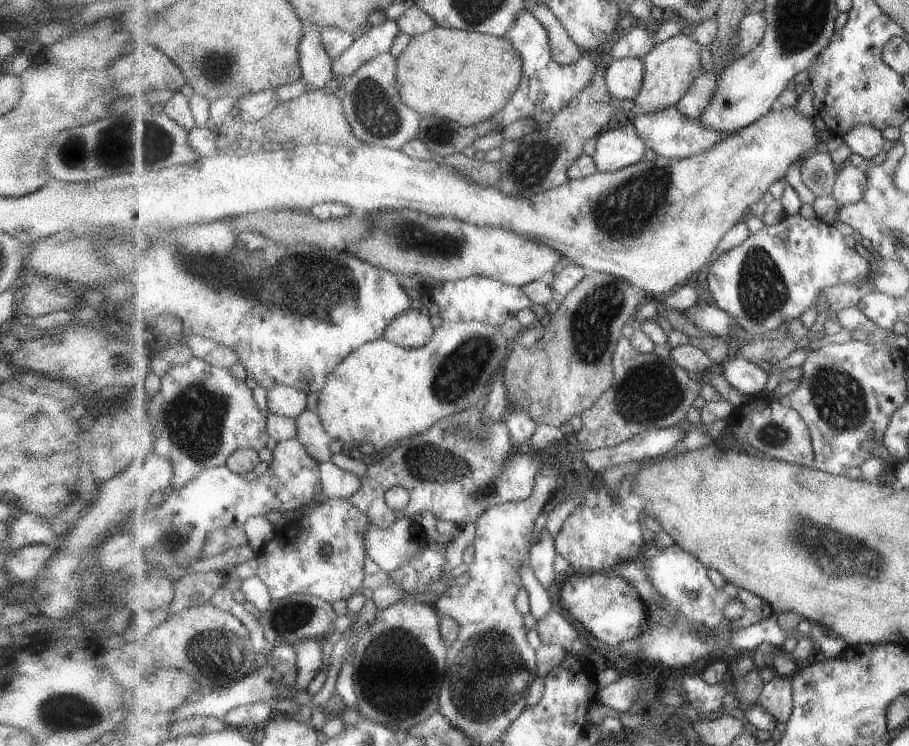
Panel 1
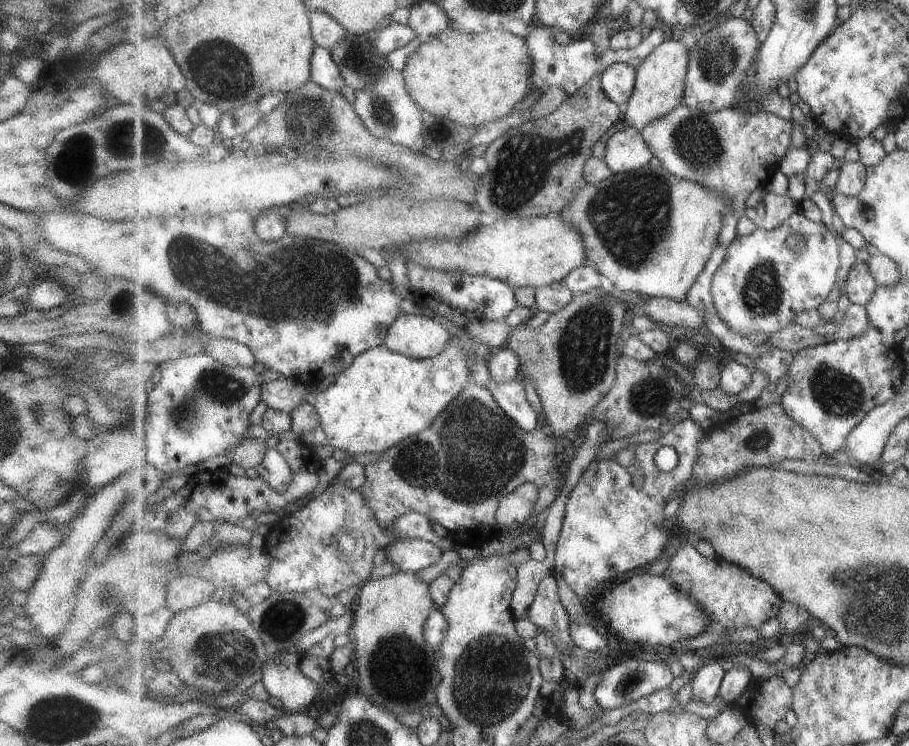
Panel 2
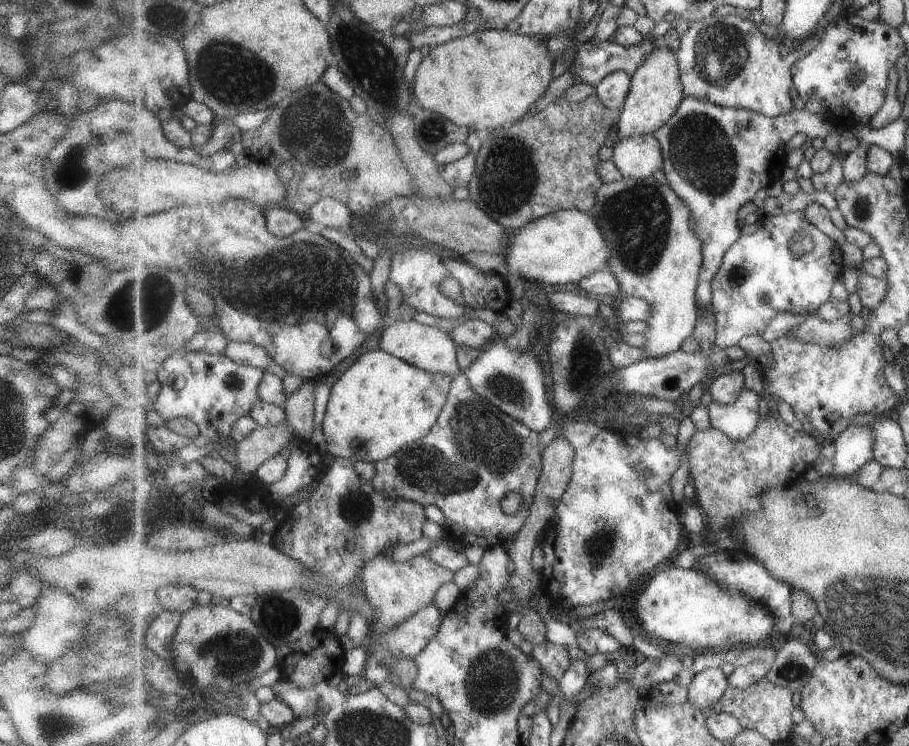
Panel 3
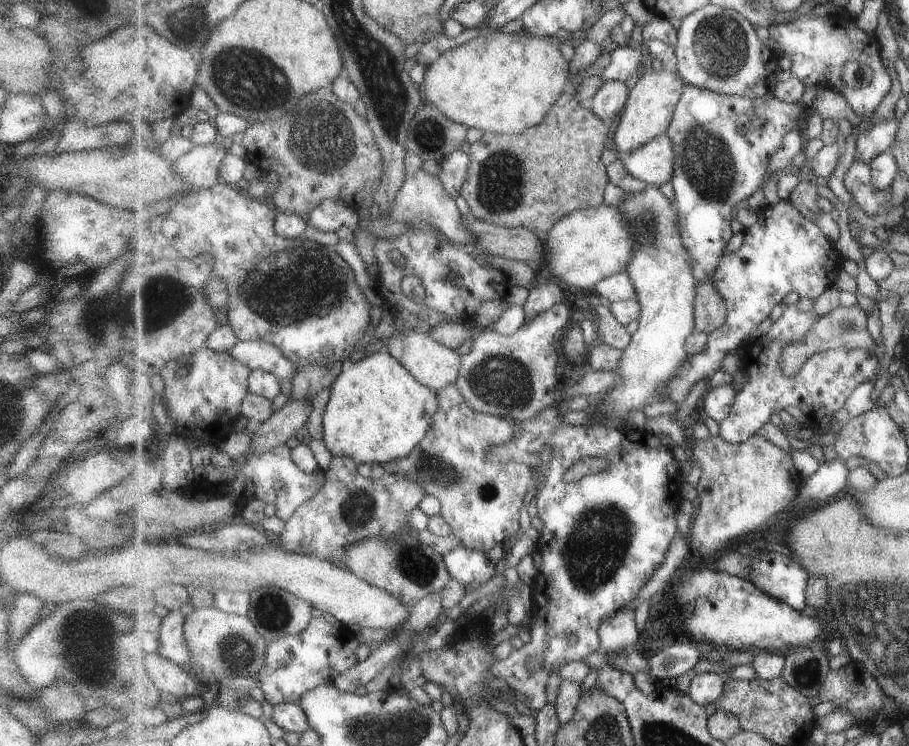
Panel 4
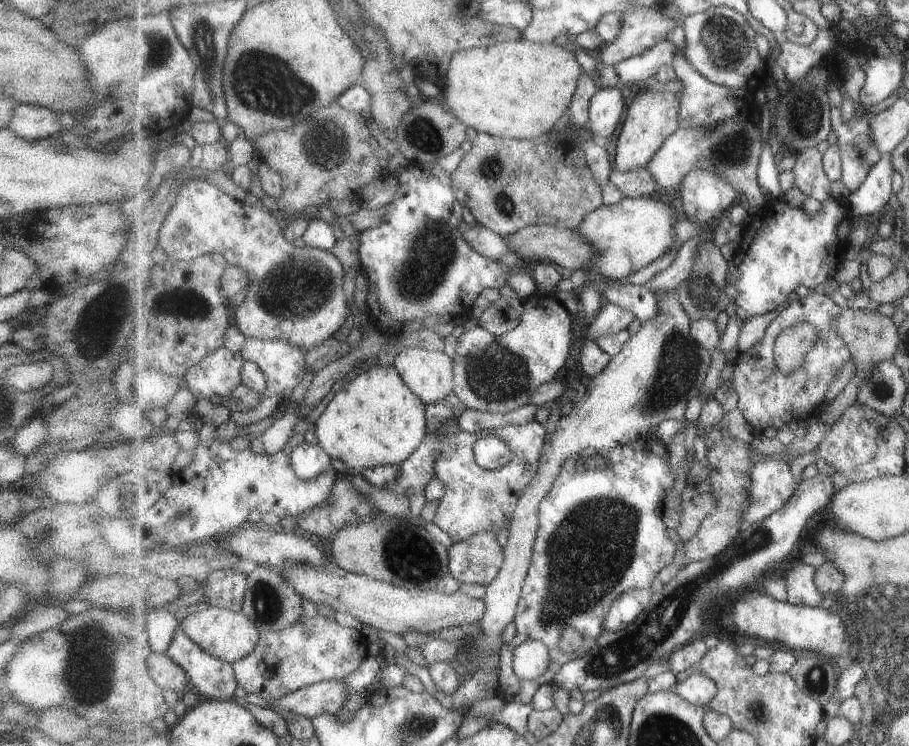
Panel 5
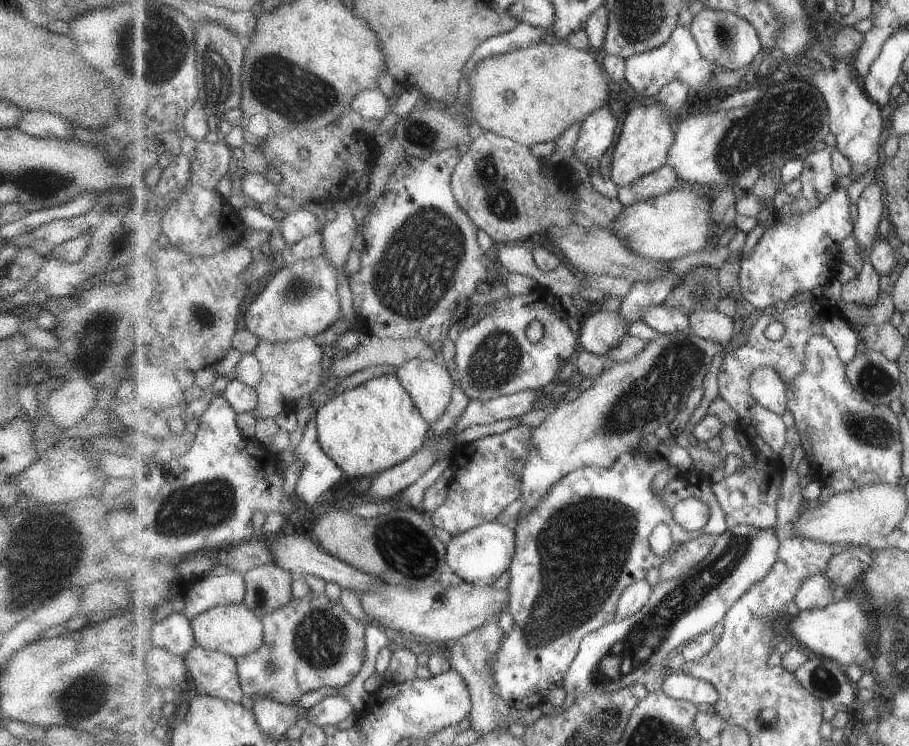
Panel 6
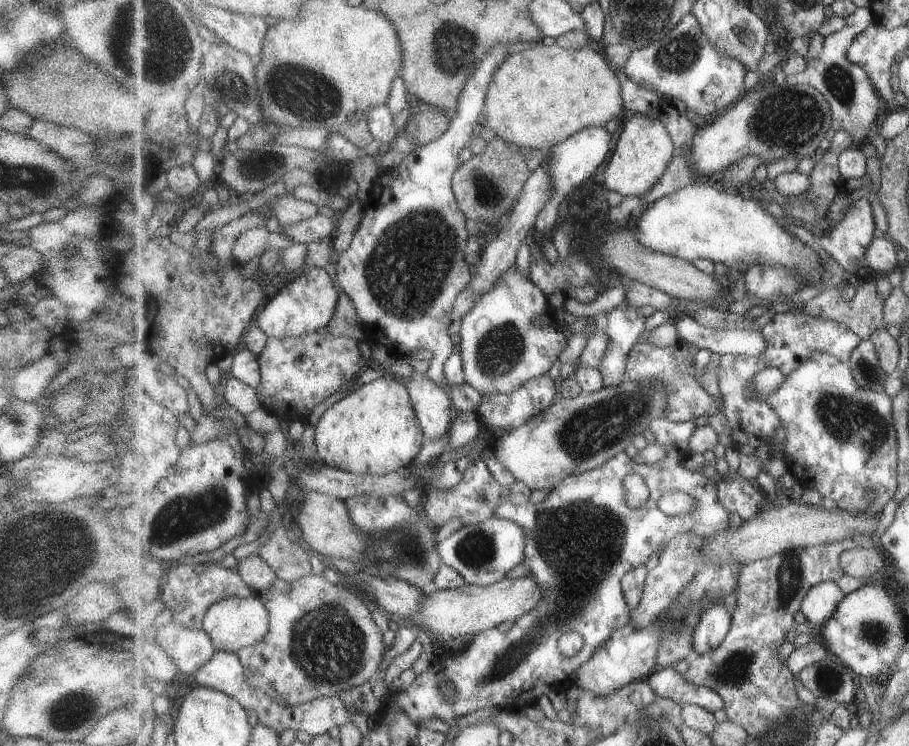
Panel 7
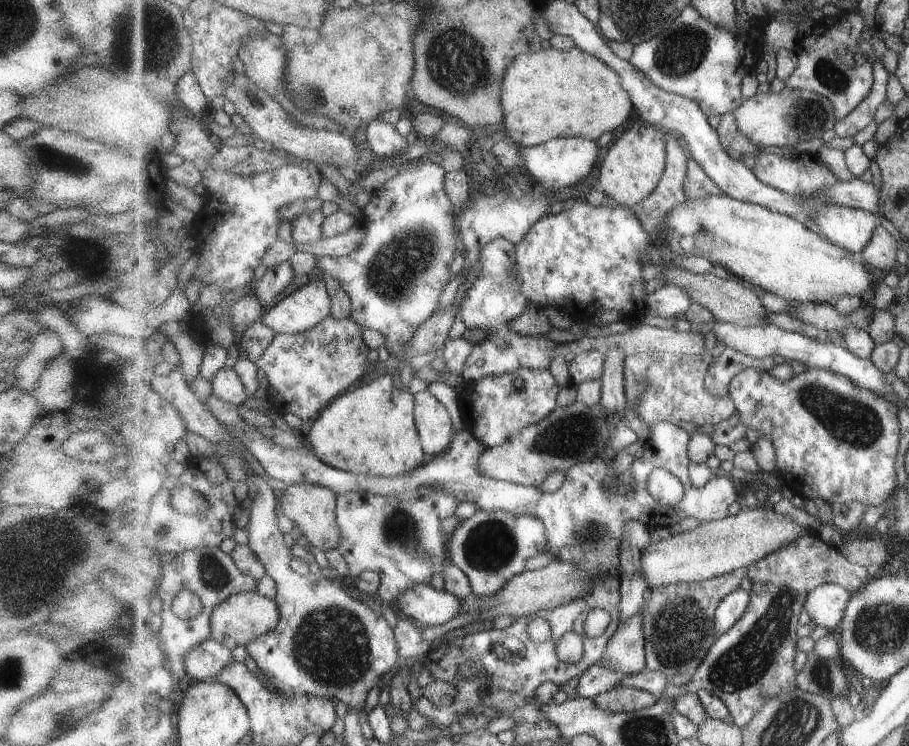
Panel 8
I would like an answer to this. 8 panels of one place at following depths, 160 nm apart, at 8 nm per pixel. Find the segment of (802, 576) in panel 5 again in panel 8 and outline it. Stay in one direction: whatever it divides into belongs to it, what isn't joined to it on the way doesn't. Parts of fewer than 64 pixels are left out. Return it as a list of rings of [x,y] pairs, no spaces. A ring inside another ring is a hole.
[[[827,583],[809,594],[804,609],[815,625],[825,627],[829,632],[836,632],[843,621],[851,596],[847,588]]]

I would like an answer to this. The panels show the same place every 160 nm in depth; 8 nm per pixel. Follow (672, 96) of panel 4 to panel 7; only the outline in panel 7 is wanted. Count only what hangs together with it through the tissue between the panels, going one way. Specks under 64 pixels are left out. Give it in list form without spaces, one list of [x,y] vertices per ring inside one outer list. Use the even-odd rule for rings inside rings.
[[[635,115],[626,122],[605,168],[605,187],[609,192],[619,193],[624,198],[644,196],[663,178],[675,158],[675,148],[670,132],[658,117]]]

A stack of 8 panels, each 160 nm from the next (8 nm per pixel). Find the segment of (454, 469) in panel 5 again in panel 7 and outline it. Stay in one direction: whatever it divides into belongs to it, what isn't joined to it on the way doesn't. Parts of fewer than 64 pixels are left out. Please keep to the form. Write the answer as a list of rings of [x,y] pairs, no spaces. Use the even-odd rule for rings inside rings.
[[[479,458],[475,460],[473,465],[465,472],[463,480],[447,492],[439,492],[439,490],[428,490],[428,497],[425,503],[426,522],[438,531],[441,526],[447,525],[453,518],[460,519],[465,524],[474,524],[489,520],[494,517],[495,510],[505,502],[517,502],[517,504],[525,504],[530,500],[531,489],[529,489],[523,482],[516,481],[511,488],[503,488],[495,476],[491,474],[491,470],[487,468],[485,460]]]

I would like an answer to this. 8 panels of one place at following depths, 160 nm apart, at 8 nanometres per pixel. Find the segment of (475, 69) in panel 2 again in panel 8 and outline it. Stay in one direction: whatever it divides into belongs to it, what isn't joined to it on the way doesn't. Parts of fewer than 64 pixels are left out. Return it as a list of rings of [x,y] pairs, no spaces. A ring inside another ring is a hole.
[[[577,46],[569,51],[543,48],[539,52],[525,53],[515,58],[503,78],[501,105],[504,113],[501,130],[515,143],[525,147],[540,146],[558,137],[596,141],[605,132],[611,132],[615,128],[618,130],[619,126],[623,126],[634,109],[618,72]]]

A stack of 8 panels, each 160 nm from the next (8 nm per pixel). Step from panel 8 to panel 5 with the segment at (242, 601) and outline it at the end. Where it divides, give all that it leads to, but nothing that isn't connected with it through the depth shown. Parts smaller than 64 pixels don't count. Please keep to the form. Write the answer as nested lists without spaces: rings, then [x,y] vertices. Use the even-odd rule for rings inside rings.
[[[213,605],[188,614],[181,620],[180,626],[193,642],[203,647],[203,650],[230,663],[241,661],[242,658],[250,655],[256,649],[261,633],[242,610],[235,612]]]

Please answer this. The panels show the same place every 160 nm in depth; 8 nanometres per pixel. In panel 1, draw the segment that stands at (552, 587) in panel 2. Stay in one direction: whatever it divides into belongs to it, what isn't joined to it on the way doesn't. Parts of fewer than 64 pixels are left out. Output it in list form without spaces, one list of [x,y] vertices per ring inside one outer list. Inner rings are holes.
[[[545,526],[538,539],[532,544],[529,565],[535,571],[536,577],[545,588],[551,588],[556,581],[554,562],[558,552],[556,538]]]

